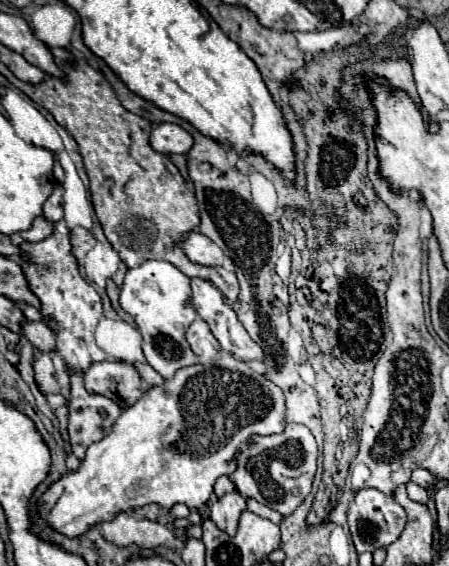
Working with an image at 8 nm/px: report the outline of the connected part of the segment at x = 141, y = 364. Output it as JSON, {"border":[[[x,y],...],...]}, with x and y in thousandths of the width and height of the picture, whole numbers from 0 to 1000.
{"border":[[[314,633],[314,636],[301,636],[296,643],[301,643],[301,650],[314,657],[314,664],[318,664],[318,671],[323,671],[327,678],[336,678],[336,682],[341,682],[341,678],[345,678],[345,682],[350,682],[350,678],[363,678],[363,668],[359,668],[318,633]]]}

